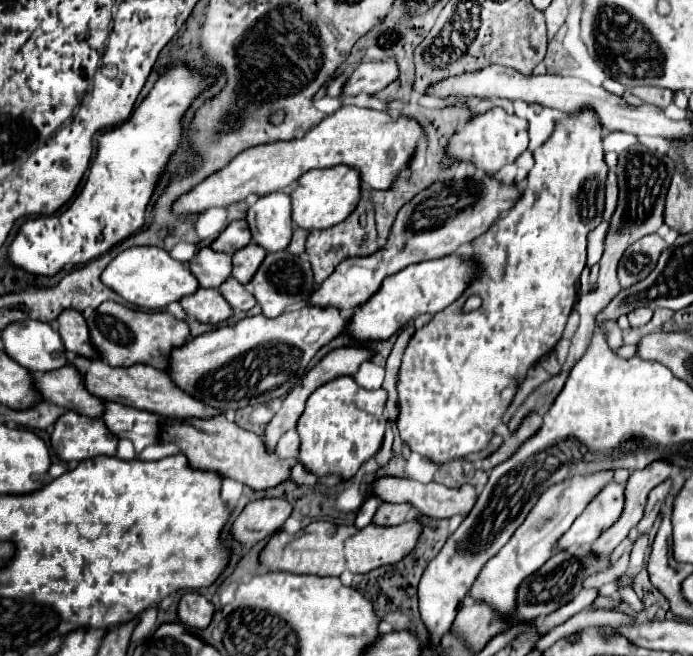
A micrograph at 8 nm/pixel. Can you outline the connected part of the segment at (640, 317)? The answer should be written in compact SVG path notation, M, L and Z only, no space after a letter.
M638 307L638 309L634 309L634 313L628 315L630 327L642 327L642 325L646 325L650 319L652 319L652 309L650 309L650 307Z

